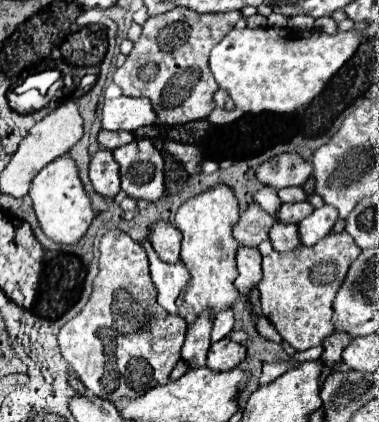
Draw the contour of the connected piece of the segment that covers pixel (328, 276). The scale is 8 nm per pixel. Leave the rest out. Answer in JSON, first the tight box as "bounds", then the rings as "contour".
{"bounds":[260,232,362,352],"contour":[[[348,232],[328,234],[314,246],[302,246],[296,252],[272,252],[264,258],[264,280],[260,284],[262,314],[272,322],[278,334],[298,352],[320,346],[324,338],[336,332],[332,322],[332,304],[346,278],[350,264],[362,250]]]}

